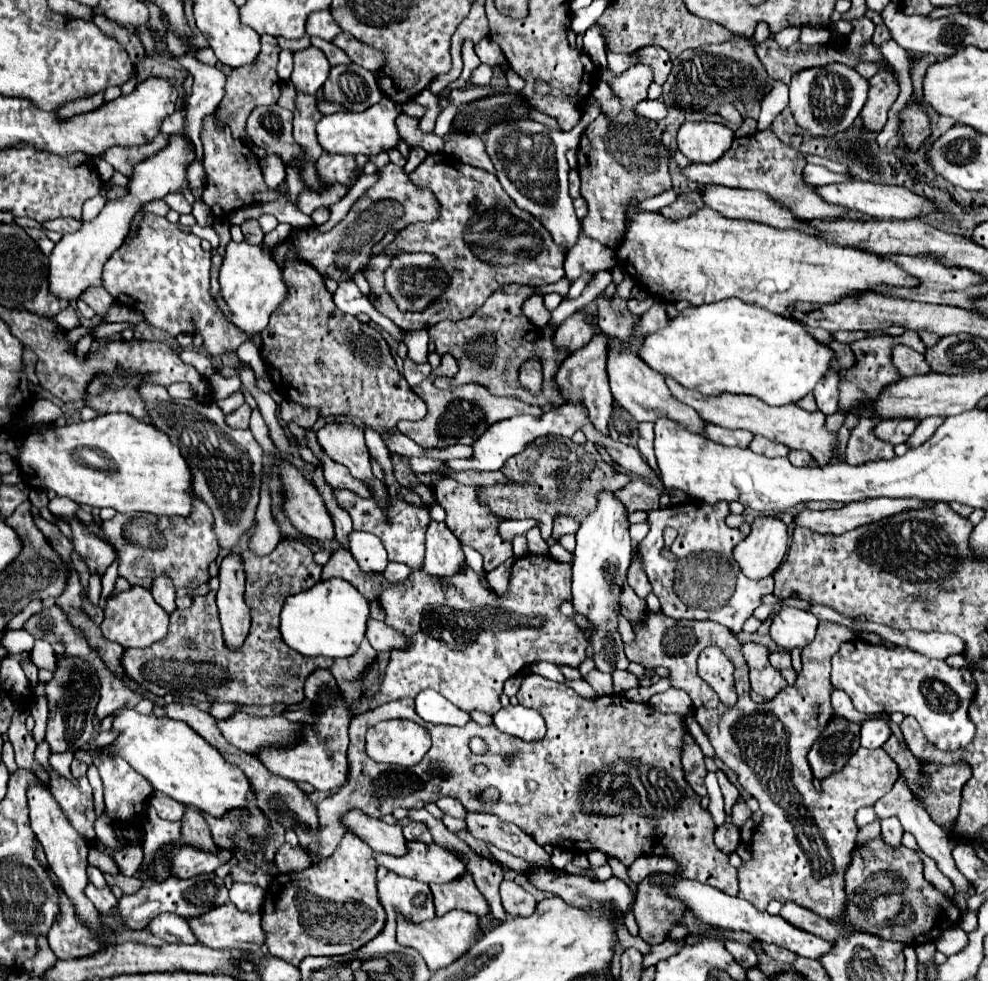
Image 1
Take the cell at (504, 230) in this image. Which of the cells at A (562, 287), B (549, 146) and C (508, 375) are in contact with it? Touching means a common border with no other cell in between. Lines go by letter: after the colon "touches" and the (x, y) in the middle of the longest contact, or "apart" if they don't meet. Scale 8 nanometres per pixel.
A: touches (549, 282)
B: touches (528, 212)
C: touches (481, 304)

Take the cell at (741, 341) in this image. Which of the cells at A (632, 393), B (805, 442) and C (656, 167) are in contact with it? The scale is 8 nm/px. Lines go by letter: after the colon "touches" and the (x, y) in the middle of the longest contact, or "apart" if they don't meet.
A: touches (648, 365)
B: touches (728, 393)
C: apart

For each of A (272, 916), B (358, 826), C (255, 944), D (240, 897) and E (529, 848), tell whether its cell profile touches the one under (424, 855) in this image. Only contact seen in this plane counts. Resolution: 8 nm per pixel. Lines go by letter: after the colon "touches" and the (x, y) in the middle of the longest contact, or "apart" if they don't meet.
A: touches (375, 859)
B: touches (394, 855)
C: apart
D: apart
E: apart

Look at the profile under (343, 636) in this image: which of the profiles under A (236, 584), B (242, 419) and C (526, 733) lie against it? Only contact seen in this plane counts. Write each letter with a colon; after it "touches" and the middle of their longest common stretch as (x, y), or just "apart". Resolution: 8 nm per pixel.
A: apart
B: apart
C: apart

